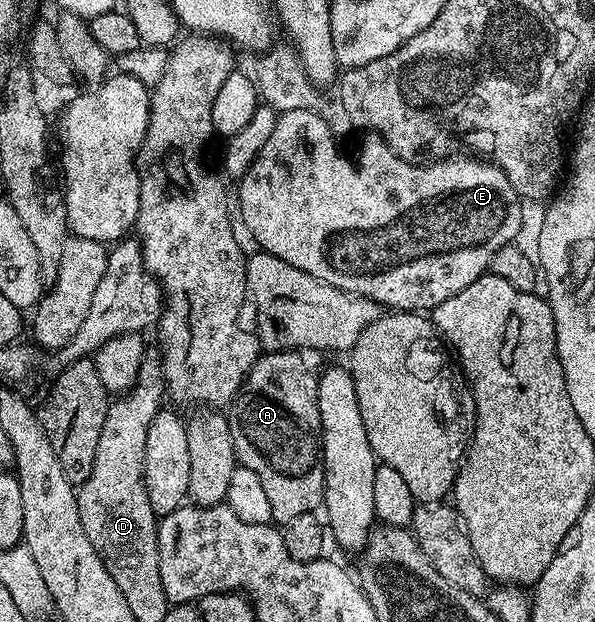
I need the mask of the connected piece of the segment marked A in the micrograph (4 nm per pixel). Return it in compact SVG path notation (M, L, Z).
M269 350L258 355L227 415L240 467L250 468L259 474L259 482L263 482L263 490L267 490L267 498L271 501L273 520L284 526L299 518L299 514L307 514L322 507L325 499L325 457L321 451L318 373L309 369L300 351L281 351Z

